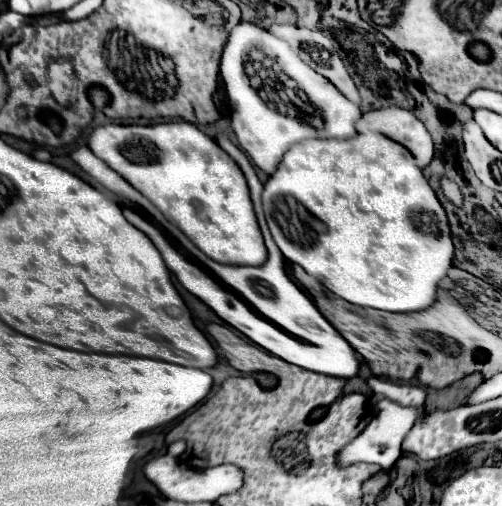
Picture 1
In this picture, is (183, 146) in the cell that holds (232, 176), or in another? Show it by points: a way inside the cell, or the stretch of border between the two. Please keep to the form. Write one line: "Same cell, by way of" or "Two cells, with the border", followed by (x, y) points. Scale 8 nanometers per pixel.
Same cell, by way of (210, 179), (198, 169)

